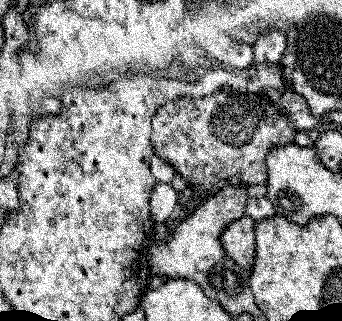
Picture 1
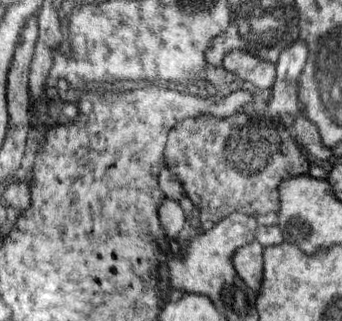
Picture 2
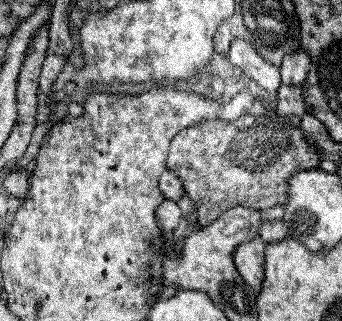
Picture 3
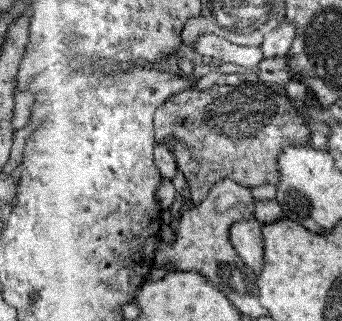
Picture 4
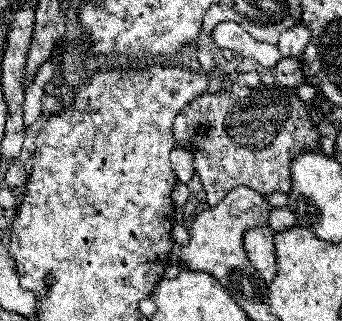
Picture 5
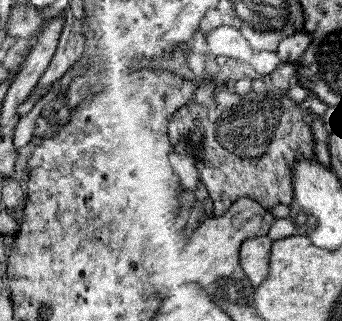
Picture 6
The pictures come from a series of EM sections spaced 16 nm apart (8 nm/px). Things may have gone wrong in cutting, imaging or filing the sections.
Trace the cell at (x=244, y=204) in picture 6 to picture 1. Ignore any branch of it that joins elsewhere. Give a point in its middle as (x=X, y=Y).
(x=196, y=253)

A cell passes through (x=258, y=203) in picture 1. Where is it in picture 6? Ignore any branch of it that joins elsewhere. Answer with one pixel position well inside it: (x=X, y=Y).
(x=281, y=229)

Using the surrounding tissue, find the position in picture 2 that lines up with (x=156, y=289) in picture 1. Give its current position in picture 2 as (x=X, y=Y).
(x=174, y=302)

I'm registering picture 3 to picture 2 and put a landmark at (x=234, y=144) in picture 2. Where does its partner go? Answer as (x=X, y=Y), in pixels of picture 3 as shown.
(x=240, y=145)

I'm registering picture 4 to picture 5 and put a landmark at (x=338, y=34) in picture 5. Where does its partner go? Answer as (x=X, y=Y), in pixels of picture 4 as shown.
(x=323, y=26)

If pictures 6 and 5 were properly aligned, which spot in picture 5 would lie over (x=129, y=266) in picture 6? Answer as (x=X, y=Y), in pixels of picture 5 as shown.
(x=130, y=235)

